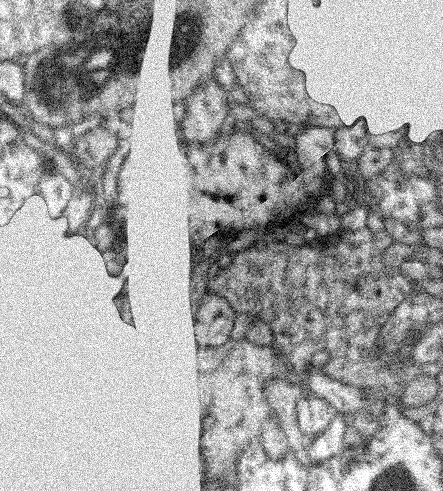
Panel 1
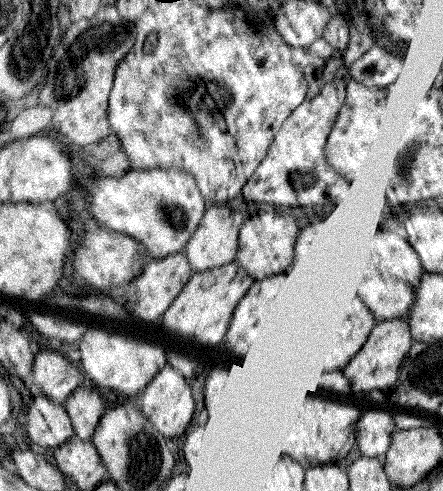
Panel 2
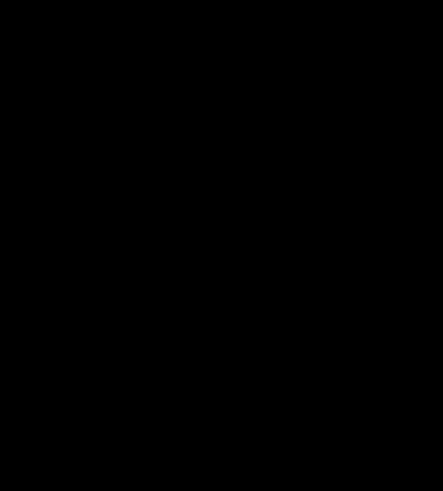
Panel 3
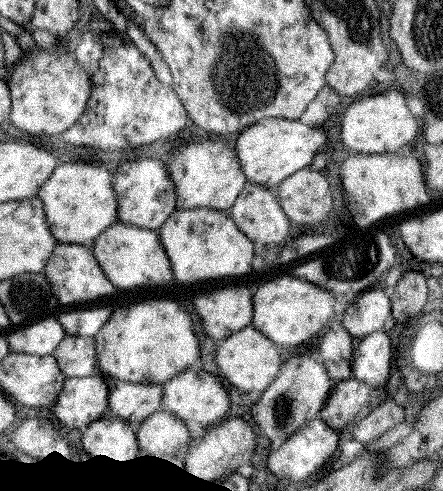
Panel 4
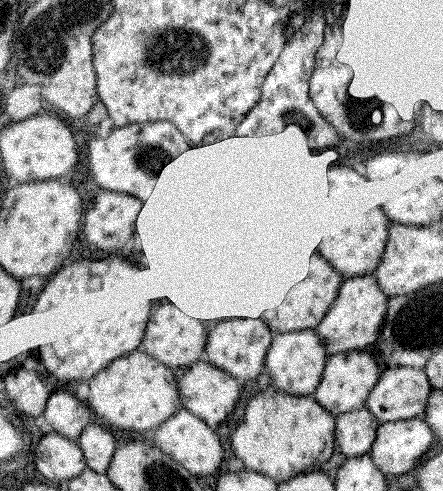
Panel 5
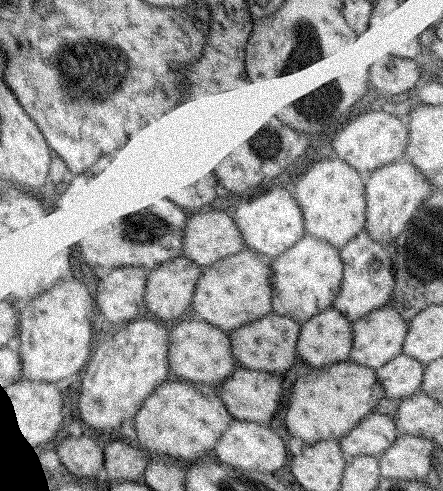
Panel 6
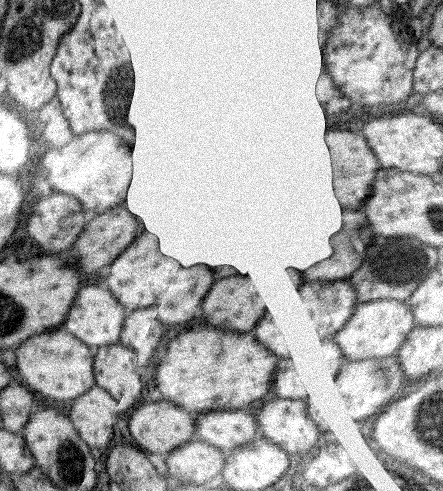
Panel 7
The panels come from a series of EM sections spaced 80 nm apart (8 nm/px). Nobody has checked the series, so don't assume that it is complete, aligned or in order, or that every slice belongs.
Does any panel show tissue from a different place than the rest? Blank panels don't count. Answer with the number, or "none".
1

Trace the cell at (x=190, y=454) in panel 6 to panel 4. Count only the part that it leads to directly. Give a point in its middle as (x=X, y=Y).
(x=287, y=312)

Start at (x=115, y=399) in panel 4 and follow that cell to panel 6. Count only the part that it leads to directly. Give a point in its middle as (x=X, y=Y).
(x=375, y=435)

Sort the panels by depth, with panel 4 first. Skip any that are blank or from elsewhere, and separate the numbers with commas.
4, 7, 2, 5, 6

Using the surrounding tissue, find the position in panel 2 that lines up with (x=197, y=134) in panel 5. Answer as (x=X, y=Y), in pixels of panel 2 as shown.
(x=212, y=192)

